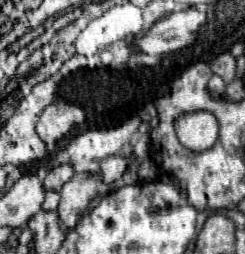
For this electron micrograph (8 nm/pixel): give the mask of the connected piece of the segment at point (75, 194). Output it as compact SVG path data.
M76 174L70 182L66 182L60 190L60 204L56 208L60 228L66 232L74 230L90 200L98 194L108 194L108 186L102 184L102 178L96 174Z

